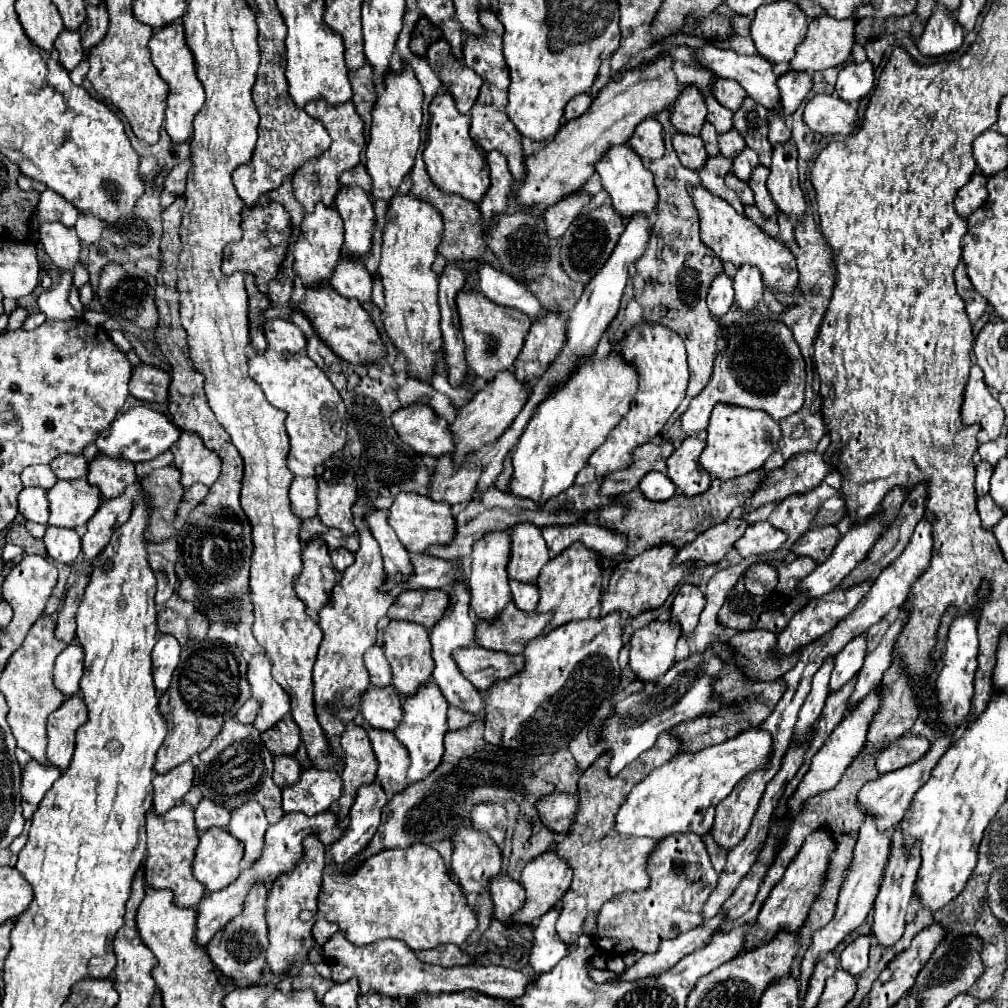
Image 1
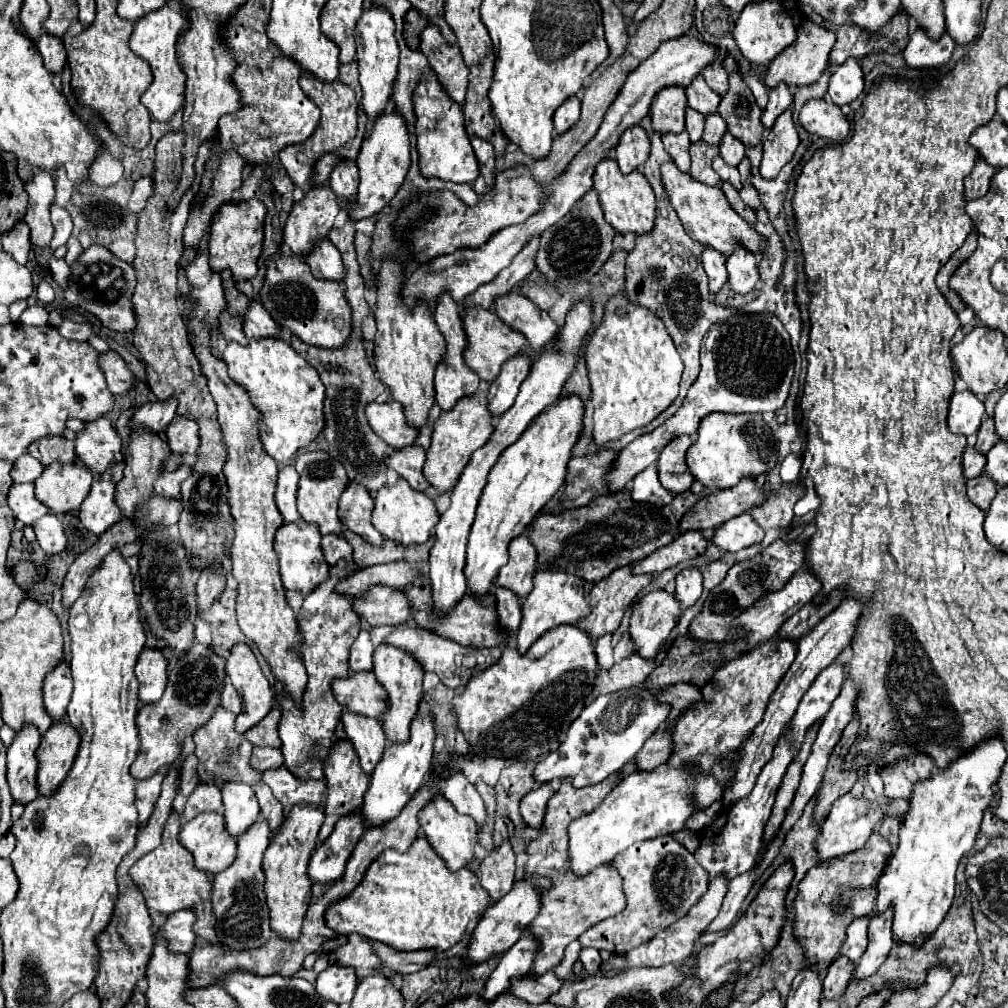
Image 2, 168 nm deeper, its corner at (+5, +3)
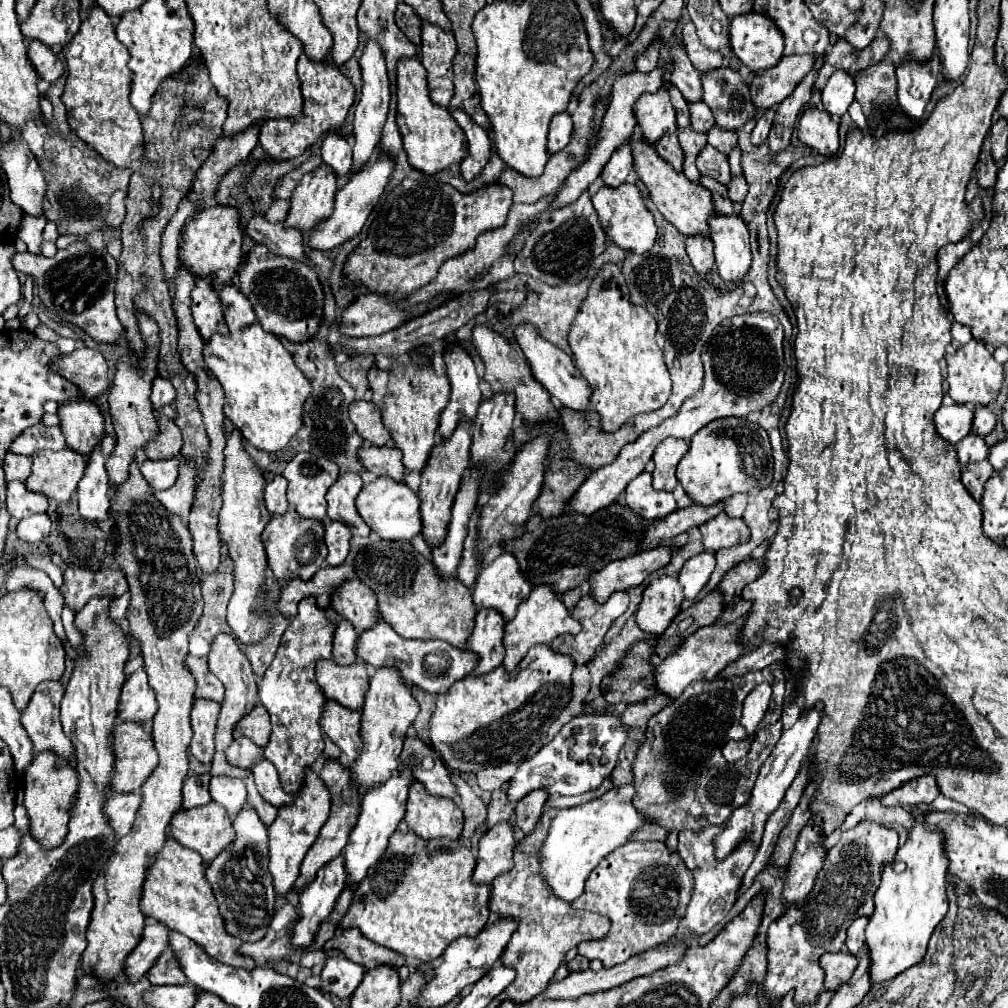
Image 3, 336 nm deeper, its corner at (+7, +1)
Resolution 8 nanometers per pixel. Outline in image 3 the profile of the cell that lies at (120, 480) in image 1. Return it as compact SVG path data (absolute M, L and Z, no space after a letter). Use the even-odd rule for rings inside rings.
M86 400L66 402L58 410L58 418L68 448L78 450L82 456L88 456L106 434L104 416L100 408L92 402Z

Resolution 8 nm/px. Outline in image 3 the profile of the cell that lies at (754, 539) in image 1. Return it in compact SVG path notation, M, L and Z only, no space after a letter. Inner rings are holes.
M720 512L716 518L704 522L700 526L702 542L708 552L716 552L720 548L736 546L736 542L748 540L748 526L742 518L732 518L726 512Z

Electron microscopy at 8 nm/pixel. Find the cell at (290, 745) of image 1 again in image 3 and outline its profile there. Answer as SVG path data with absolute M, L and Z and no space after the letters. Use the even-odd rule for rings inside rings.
M258 702L256 708L244 716L236 728L234 728L234 738L250 738L252 742L256 742L258 746L266 746L268 744L268 734L270 734L270 722L268 722L268 712L264 710L264 706Z

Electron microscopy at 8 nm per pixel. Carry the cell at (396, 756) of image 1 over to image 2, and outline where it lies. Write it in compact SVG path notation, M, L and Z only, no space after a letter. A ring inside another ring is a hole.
M342 708L340 722L344 726L346 738L352 742L362 770L370 776L378 760L382 758L386 736L382 736L382 724L378 724L376 718L356 714L348 708Z

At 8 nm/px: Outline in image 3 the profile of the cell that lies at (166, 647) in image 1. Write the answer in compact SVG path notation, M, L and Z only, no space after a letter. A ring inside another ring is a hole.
M140 668L134 674L130 674L122 686L118 718L124 722L134 720L144 724L156 714L156 710L156 694L152 694L152 688L148 686L148 674L144 674L144 668Z

